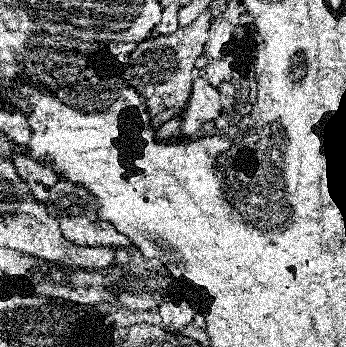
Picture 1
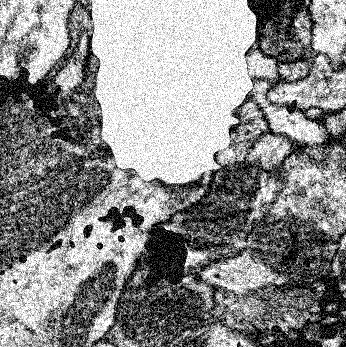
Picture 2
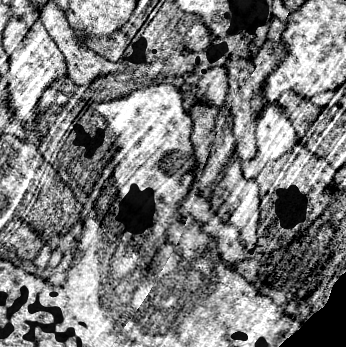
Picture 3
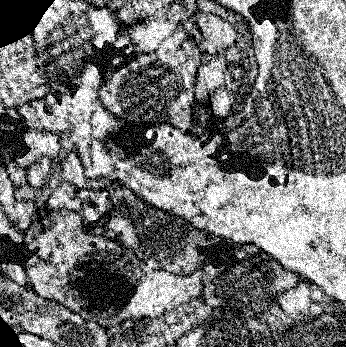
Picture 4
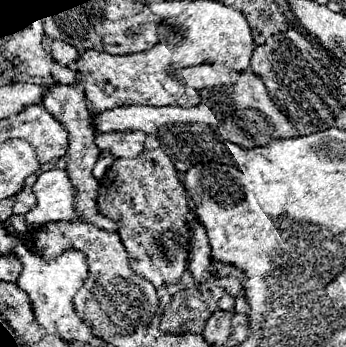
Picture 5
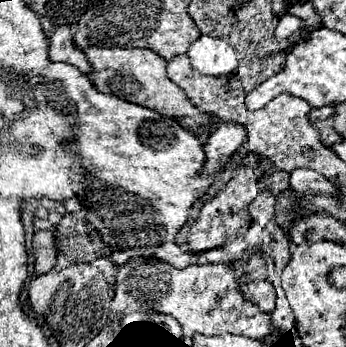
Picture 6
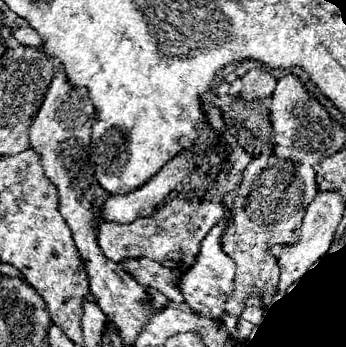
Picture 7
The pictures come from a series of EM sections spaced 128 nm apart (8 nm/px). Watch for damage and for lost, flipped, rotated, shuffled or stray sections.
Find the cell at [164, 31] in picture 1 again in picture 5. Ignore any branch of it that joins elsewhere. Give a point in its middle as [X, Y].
[68, 103]

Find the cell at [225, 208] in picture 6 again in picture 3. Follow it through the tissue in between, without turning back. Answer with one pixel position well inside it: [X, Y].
[83, 64]

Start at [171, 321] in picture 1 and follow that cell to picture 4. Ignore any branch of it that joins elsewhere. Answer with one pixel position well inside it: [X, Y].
[298, 302]

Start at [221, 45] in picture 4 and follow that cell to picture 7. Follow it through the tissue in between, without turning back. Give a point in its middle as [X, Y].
[300, 128]

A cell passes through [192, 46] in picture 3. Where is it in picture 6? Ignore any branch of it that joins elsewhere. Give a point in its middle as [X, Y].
[305, 180]

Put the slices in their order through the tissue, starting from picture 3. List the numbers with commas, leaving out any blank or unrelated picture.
3, 6, 7, 5, 2, 4, 1

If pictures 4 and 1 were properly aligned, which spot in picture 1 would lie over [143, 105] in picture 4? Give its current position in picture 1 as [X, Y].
[145, 78]

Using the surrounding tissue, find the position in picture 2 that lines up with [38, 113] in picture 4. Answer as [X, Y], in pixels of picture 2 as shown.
[281, 72]

